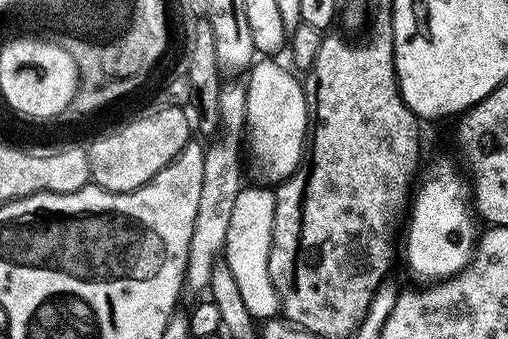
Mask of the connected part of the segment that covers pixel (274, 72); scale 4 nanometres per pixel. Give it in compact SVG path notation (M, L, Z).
M263 58L256 61L247 76L247 128L245 146L247 156L251 158L251 168L267 184L282 184L297 173L301 167L307 148L307 139L311 128L311 117L306 102L302 81L290 69L282 68L280 61Z

